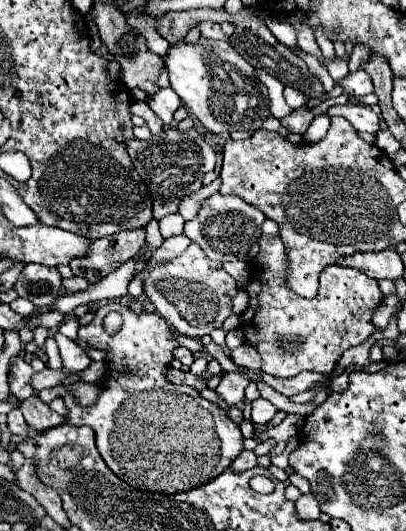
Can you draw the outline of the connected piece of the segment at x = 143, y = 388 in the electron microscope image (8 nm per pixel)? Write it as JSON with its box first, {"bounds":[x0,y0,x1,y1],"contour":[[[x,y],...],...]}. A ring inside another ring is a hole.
{"bounds":[64,302,244,494],"contour":[[[110,302],[98,308],[94,320],[88,326],[80,326],[78,338],[86,340],[92,348],[108,350],[106,362],[110,368],[110,378],[102,386],[98,400],[88,408],[80,408],[70,394],[64,396],[68,408],[68,422],[90,426],[96,432],[96,446],[100,456],[104,458],[108,468],[114,470],[126,484],[130,484],[132,488],[162,492],[162,494],[186,492],[214,480],[244,450],[240,428],[224,414],[224,410],[218,404],[208,402],[198,394],[198,390],[190,386],[176,386],[166,380],[166,370],[172,362],[174,348],[178,348],[178,340],[162,316],[158,314],[138,316],[132,310],[128,310],[128,306]],[[108,312],[122,314],[124,324],[116,336],[108,336],[102,328],[102,320]]]}

